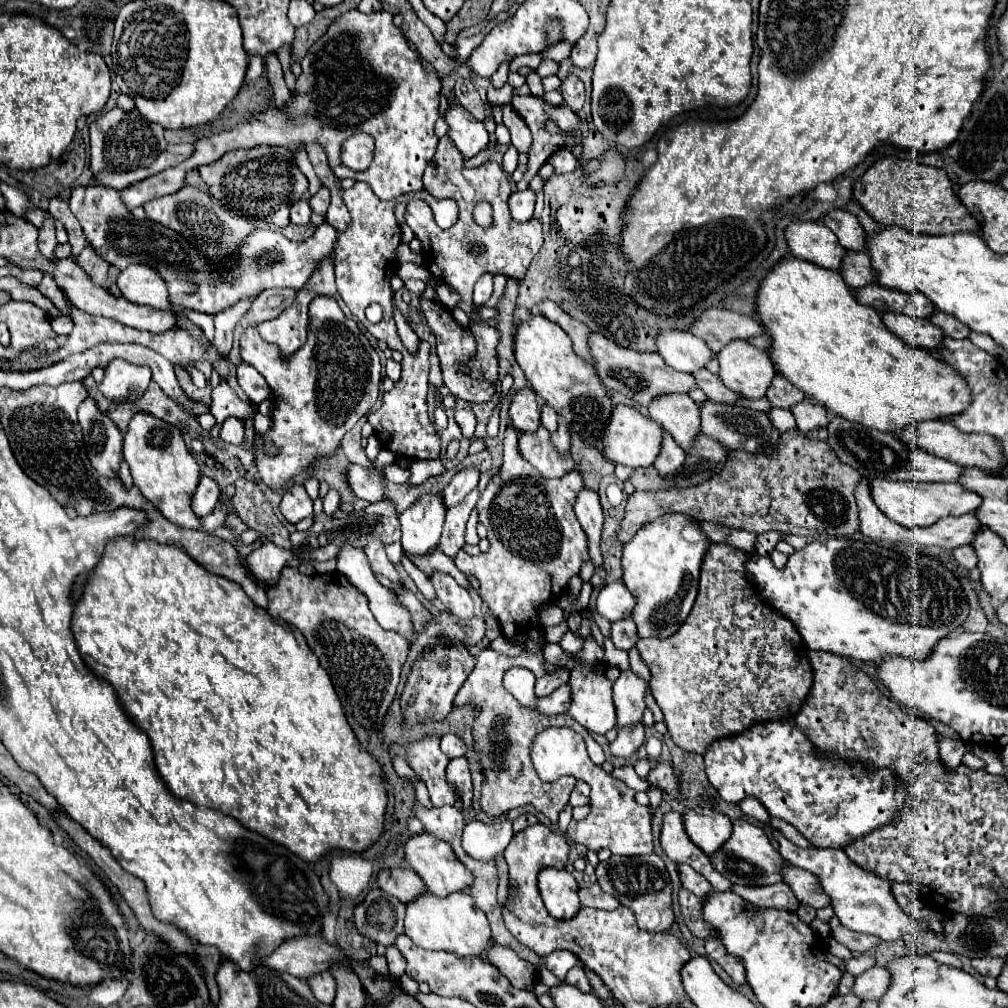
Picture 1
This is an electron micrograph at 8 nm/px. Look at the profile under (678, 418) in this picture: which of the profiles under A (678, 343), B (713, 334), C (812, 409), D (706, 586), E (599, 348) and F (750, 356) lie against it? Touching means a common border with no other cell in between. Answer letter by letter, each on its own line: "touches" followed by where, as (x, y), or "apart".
A: apart
B: apart
C: apart
D: apart
E: touches (666, 393)
F: apart

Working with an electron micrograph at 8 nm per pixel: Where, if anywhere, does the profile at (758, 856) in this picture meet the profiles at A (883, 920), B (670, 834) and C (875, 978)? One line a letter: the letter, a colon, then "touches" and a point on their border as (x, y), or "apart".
A: touches (782, 856)
B: touches (718, 871)
C: apart

